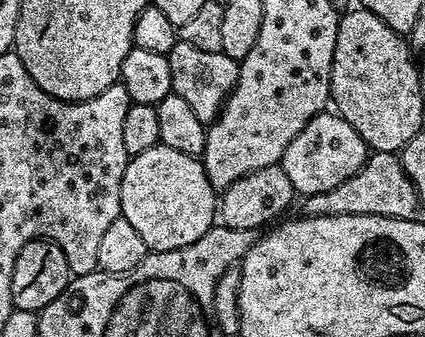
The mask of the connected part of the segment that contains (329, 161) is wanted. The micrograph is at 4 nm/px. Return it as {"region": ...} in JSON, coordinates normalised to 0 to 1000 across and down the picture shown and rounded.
{"region":[[[762,329],[732,350],[708,401],[685,409],[685,433],[675,433],[659,484],[675,528],[685,528],[692,573],[720,585],[788,564],[788,552],[831,519],[831,415],[835,427],[840,412],[840,389],[798,341]]]}

